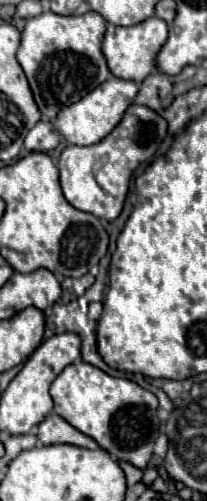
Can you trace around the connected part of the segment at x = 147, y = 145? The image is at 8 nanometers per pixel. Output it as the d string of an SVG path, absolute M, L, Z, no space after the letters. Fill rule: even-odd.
M131 104L119 126L99 144L67 146L59 158L61 190L67 202L97 218L115 220L121 214L133 170L155 154L167 134L167 122L147 106Z

